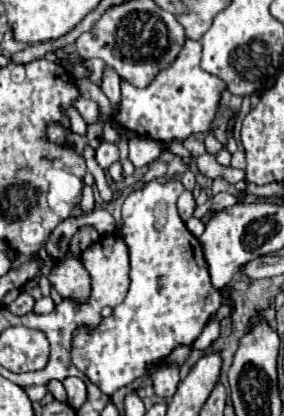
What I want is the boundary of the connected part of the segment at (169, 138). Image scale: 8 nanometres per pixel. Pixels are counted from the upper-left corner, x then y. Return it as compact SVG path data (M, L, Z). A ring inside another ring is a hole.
M187 38L181 54L173 60L171 66L161 70L157 78L145 88L135 88L133 84L121 80L121 102L113 104L113 120L125 128L135 132L141 138L157 140L157 142L173 142L187 140L191 134L209 132L215 122L221 96L225 92L225 82L221 78L211 76L201 70L201 42Z

